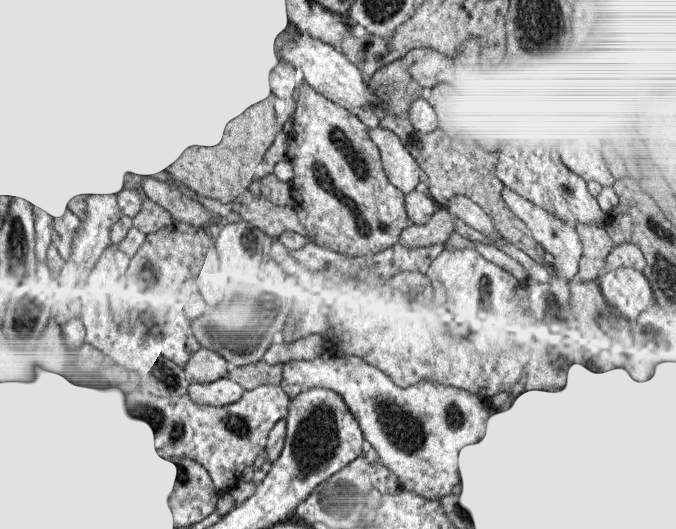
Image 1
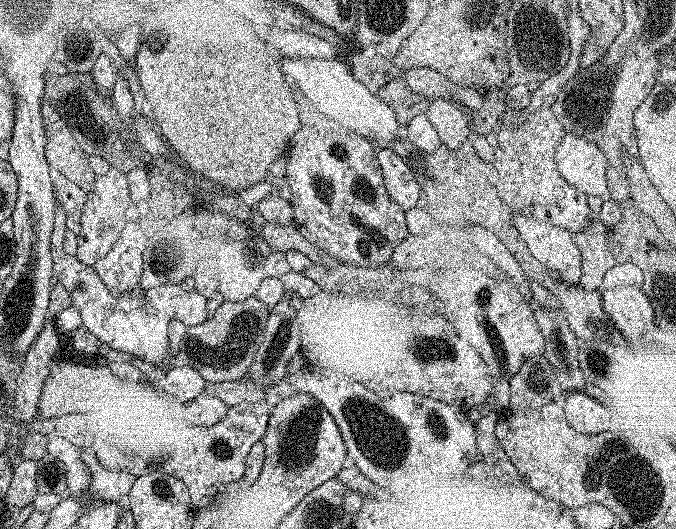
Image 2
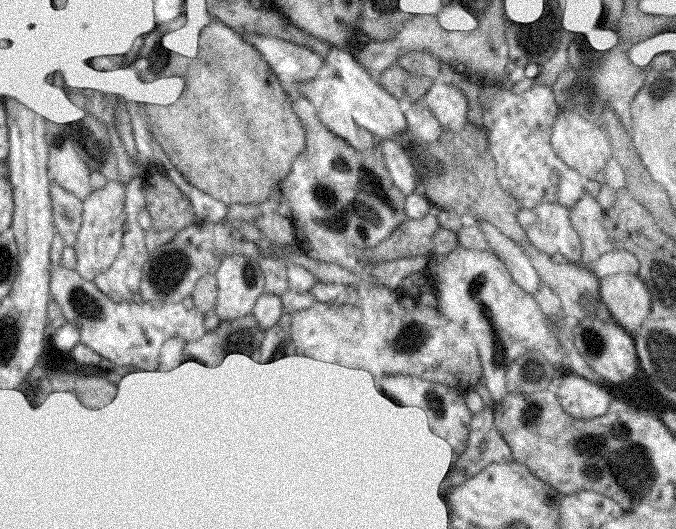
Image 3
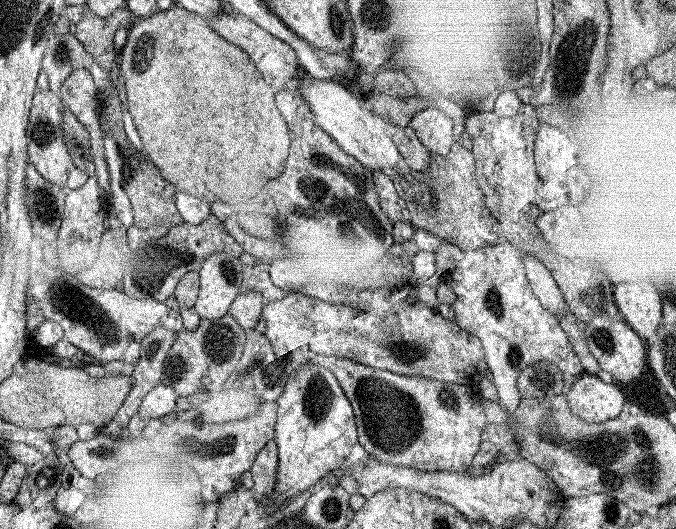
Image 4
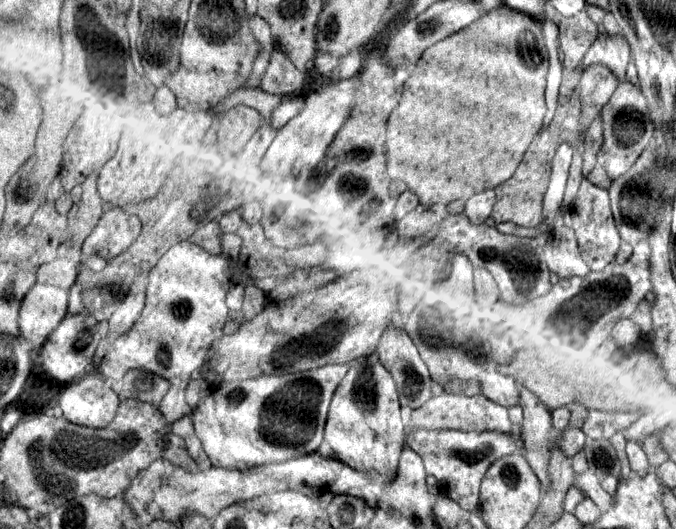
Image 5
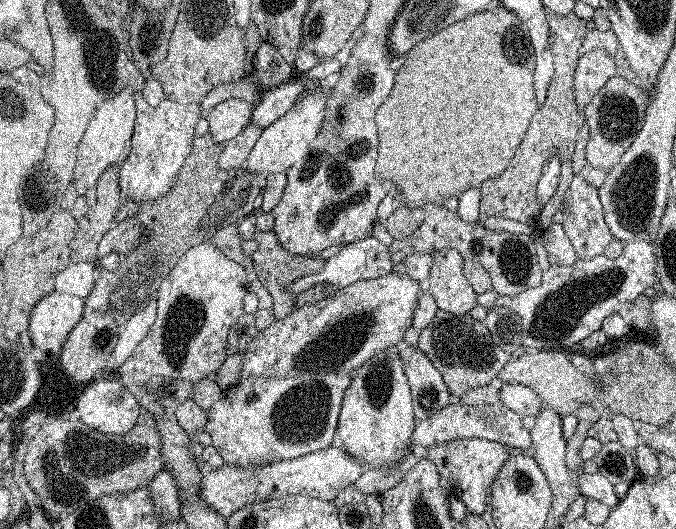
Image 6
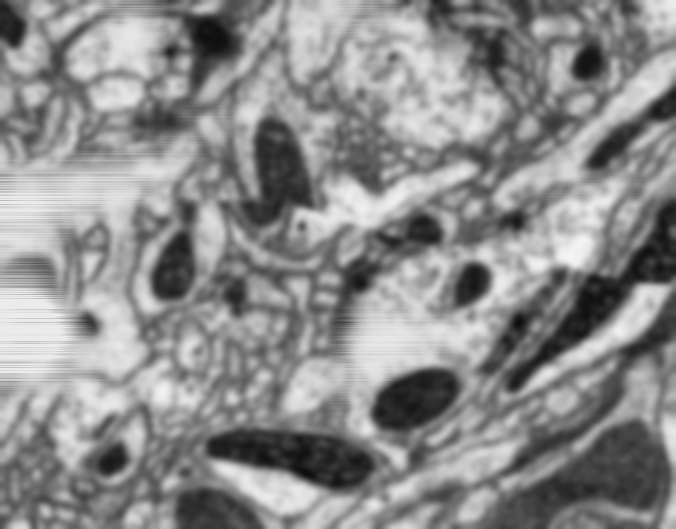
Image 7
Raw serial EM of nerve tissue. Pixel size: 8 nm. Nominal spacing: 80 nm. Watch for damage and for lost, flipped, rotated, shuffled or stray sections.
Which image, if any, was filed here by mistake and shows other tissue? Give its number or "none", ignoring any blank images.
7

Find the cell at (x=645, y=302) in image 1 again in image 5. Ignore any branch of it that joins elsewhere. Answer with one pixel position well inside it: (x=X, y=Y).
(x=41, y=309)

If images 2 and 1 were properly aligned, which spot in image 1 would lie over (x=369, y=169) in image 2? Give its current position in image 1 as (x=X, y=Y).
(x=368, y=152)

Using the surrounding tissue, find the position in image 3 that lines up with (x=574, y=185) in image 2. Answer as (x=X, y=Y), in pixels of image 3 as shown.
(x=573, y=170)

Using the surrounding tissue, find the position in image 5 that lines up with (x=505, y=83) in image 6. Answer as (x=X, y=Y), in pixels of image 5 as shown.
(x=517, y=89)

